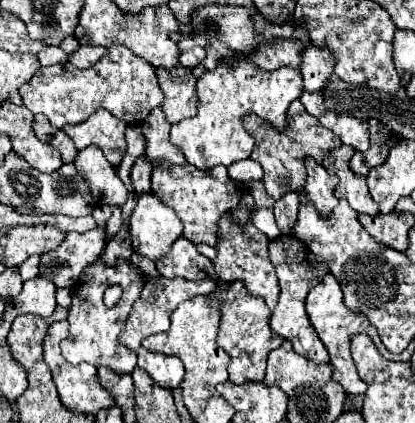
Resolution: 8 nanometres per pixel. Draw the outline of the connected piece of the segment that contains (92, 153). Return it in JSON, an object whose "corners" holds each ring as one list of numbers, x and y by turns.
{"corners":[[95,145,79,151,75,159,77,171,87,181,91,195,97,203,107,205,123,205,127,199,127,189,123,181,117,177,115,167,105,159,103,151]]}

